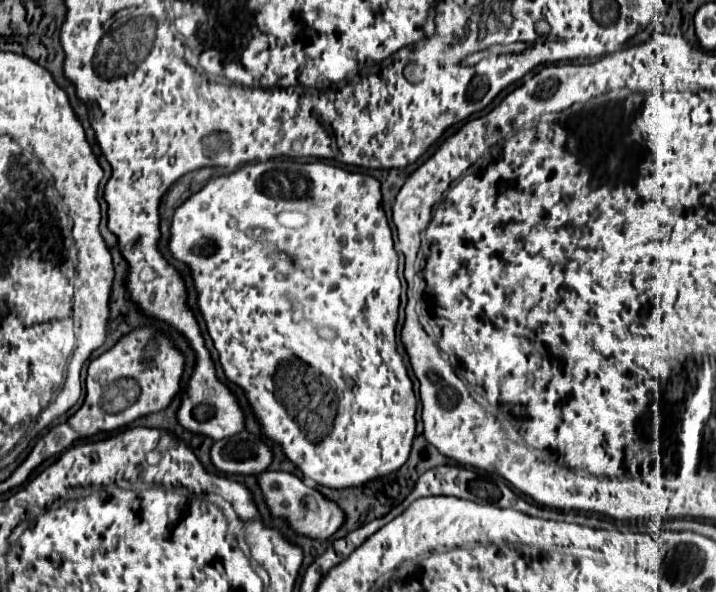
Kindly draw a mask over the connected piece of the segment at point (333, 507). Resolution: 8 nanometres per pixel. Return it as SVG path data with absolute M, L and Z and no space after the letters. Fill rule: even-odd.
M263 471L259 475L259 485L265 495L265 501L269 505L269 511L273 517L285 517L289 525L311 539L329 539L333 533L337 533L345 523L345 511L325 495L321 495L317 489L307 487L297 475L283 473L283 471Z

